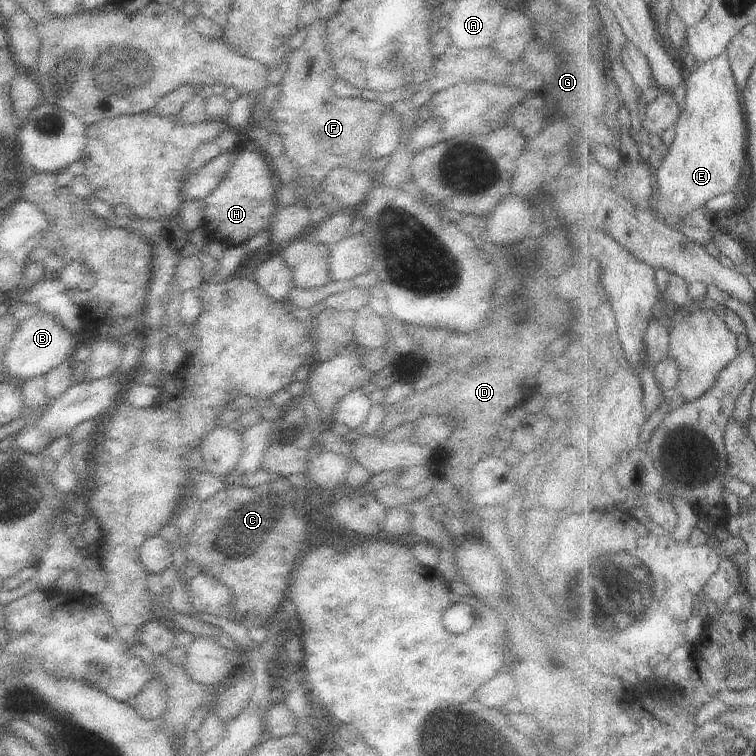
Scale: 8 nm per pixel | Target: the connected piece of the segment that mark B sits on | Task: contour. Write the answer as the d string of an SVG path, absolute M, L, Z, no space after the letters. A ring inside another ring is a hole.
M41 311L23 321L6 346L2 363L8 378L25 380L34 375L44 375L61 362L71 359L79 346L79 334L71 334L53 317Z

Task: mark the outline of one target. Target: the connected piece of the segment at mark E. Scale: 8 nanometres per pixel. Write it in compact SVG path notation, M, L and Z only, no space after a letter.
M723 51L719 56L700 63L692 72L686 73L685 80L685 107L677 124L673 126L676 134L668 147L667 156L656 170L657 184L651 195L650 210L671 227L677 227L687 214L704 208L705 202L711 198L725 192L734 192L747 170L749 124L747 112L743 108L742 88L735 80L729 54Z

